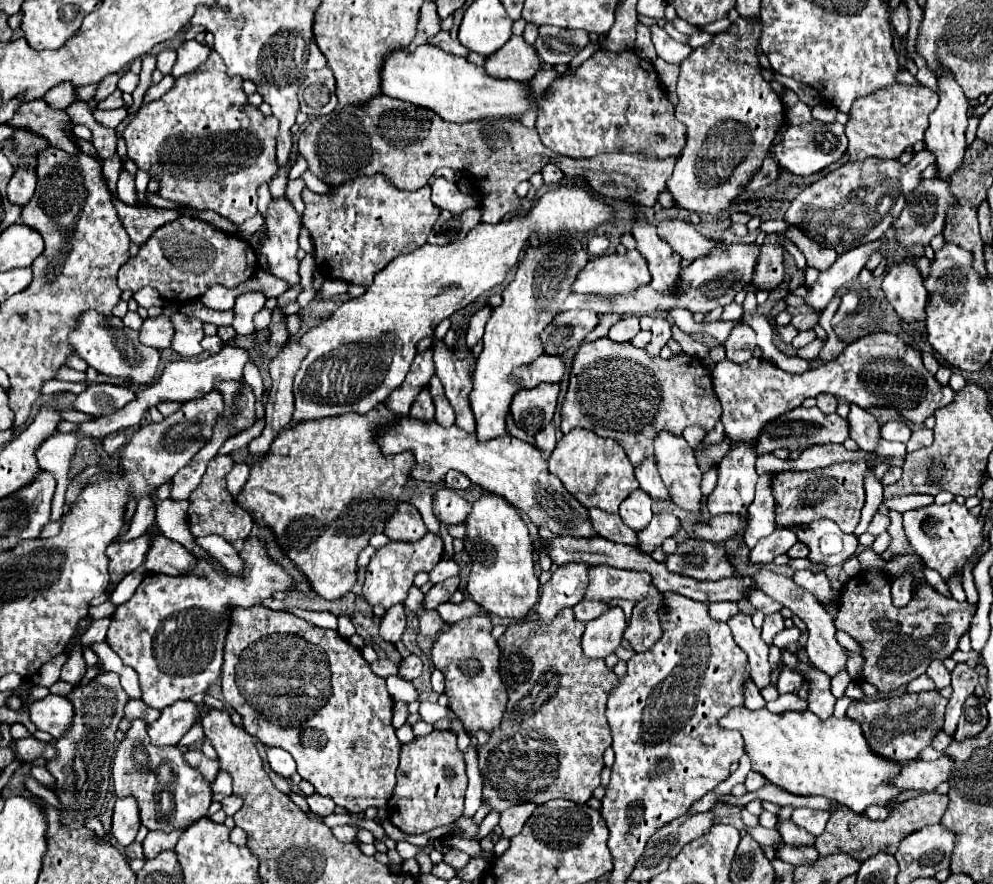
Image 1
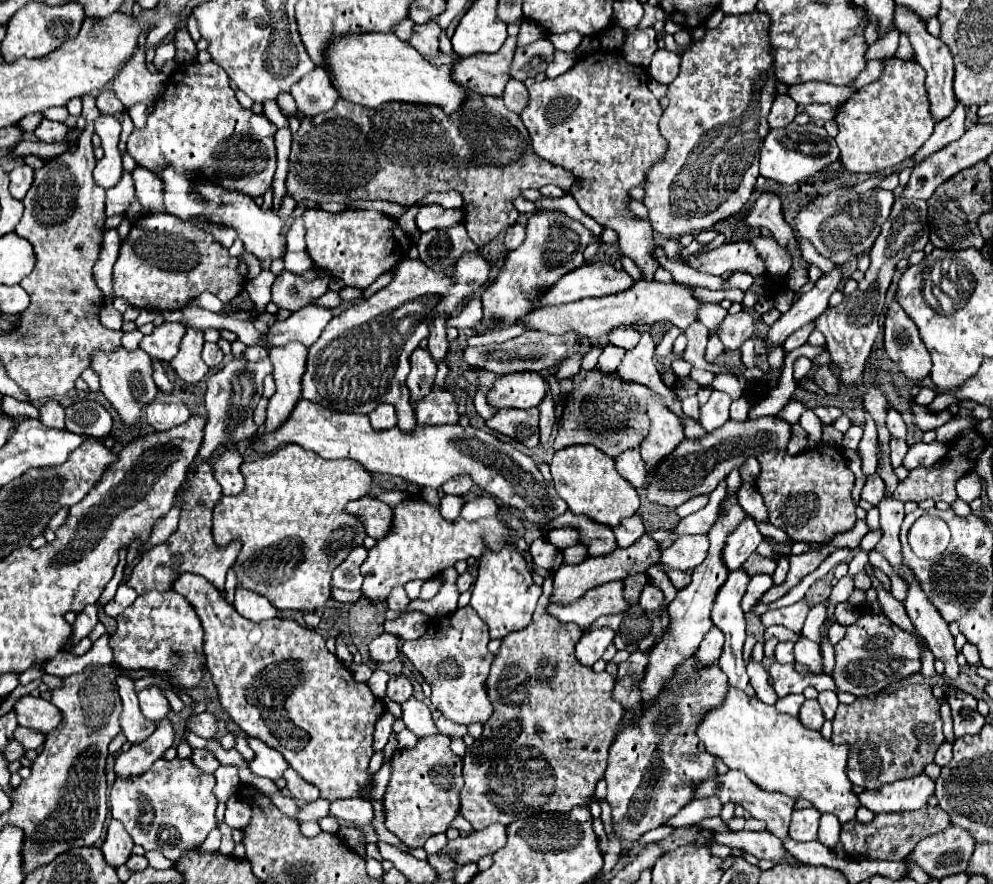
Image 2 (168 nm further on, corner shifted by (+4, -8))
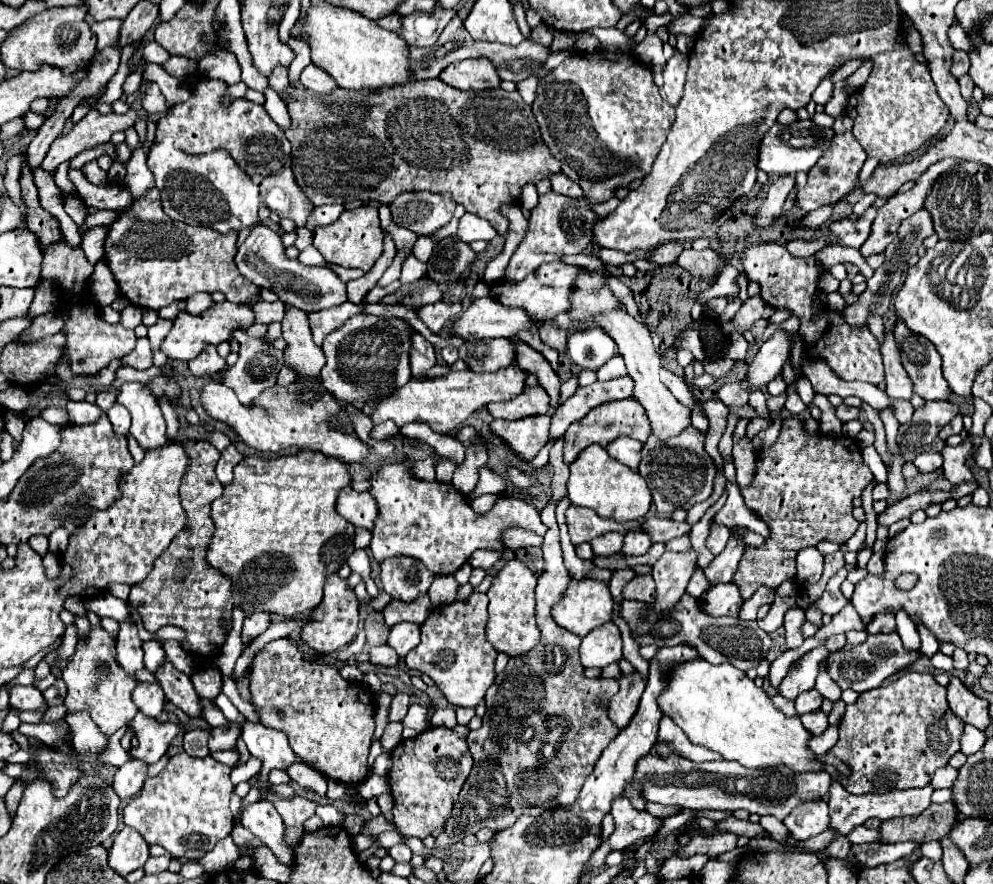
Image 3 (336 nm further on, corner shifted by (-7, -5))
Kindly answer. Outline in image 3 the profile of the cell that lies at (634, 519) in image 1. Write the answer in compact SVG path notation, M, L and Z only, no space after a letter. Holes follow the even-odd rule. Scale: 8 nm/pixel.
M628 532L624 536L622 552L628 554L628 556L642 556L642 554L648 552L650 546L652 546L652 542L644 532Z

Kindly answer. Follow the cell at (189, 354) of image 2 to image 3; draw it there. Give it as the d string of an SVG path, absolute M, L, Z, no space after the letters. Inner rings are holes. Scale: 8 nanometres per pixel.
M206 346L206 350L202 350L202 354L198 358L190 360L188 366L190 366L190 372L198 378L200 376L214 376L226 366L226 360L216 352L214 346Z

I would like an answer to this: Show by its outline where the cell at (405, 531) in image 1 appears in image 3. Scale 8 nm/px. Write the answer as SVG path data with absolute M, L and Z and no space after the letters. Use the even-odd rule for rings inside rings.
M346 486L338 494L336 512L342 518L346 518L350 524L372 530L376 514L378 514L378 508L376 508L374 498L368 492L356 492L354 488Z

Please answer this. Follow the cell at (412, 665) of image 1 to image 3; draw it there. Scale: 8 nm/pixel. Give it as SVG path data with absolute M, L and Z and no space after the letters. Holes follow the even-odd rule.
M396 694L392 698L390 710L388 710L388 720L390 722L400 722L408 712L408 704L410 704L410 696L408 694Z

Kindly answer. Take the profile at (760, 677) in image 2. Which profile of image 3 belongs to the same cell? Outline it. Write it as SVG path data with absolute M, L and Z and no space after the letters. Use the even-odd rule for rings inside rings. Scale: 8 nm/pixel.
M776 694L774 698L774 706L782 712L782 714L786 714L786 716L796 716L796 710L794 710L794 702L790 702L790 700L786 700L786 698L782 698L780 694Z

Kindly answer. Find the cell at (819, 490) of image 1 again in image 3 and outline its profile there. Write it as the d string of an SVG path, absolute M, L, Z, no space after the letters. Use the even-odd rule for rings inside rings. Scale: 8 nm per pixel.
M786 418L786 420L782 422L782 428L780 428L780 434L778 434L778 440L776 440L770 448L764 448L764 450L758 452L758 458L756 458L756 474L754 474L752 482L750 482L746 488L740 488L746 506L748 506L752 512L756 512L756 514L766 522L766 526L770 528L770 536L766 538L766 542L764 542L762 546L748 546L748 548L746 548L746 552L744 552L744 556L742 556L742 562L740 562L740 566L738 566L738 570L736 570L734 578L732 578L732 584L738 586L742 598L748 600L748 598L750 598L760 586L768 586L768 588L776 590L782 582L786 582L786 580L794 580L794 578L796 578L796 554L798 554L802 548L818 546L818 542L822 542L822 540L844 544L844 542L856 532L856 528L858 528L858 522L856 522L854 516L852 516L852 508L854 508L852 502L854 502L854 498L858 498L858 496L862 494L862 490L864 490L872 480L874 480L874 476L872 476L870 468L864 464L864 460L862 460L862 452L860 452L860 444L858 444L854 438L848 438L848 436L826 436L826 434L806 434L806 430L804 430L804 422L802 422L802 420L798 420L798 418Z

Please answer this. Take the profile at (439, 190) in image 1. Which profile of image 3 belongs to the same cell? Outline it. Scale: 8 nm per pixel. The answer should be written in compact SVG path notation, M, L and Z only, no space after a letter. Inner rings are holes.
M408 192L398 194L388 208L396 226L408 228L418 236L430 236L452 220L456 202L450 194Z

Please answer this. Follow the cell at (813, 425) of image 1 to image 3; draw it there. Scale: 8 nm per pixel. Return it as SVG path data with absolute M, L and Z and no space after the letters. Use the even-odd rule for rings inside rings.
M688 426L678 436L660 440L650 434L642 446L642 460L638 472L646 478L652 492L652 502L660 514L672 514L674 510L688 510L698 502L704 502L712 494L712 480L716 476L716 466L704 450L704 434Z

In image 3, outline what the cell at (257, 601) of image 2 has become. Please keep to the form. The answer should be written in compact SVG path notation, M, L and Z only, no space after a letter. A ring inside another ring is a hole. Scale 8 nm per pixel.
M252 614L250 618L244 620L244 628L242 628L242 642L250 644L254 638L258 638L266 628L270 626L270 614Z

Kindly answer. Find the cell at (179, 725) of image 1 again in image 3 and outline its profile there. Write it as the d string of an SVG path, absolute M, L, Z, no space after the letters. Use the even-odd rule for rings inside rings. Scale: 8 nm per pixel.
M134 758L116 770L112 788L120 796L120 800L130 800L140 792L146 778L146 768L148 766L144 762L138 762Z

